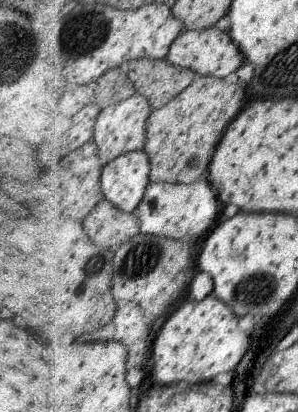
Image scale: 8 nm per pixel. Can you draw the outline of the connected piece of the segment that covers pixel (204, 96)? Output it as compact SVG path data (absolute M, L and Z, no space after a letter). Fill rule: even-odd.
M200 75L166 107L154 110L145 150L153 166L151 181L192 184L207 177L227 129L244 110L244 101L246 89L240 83L230 85L226 78Z

